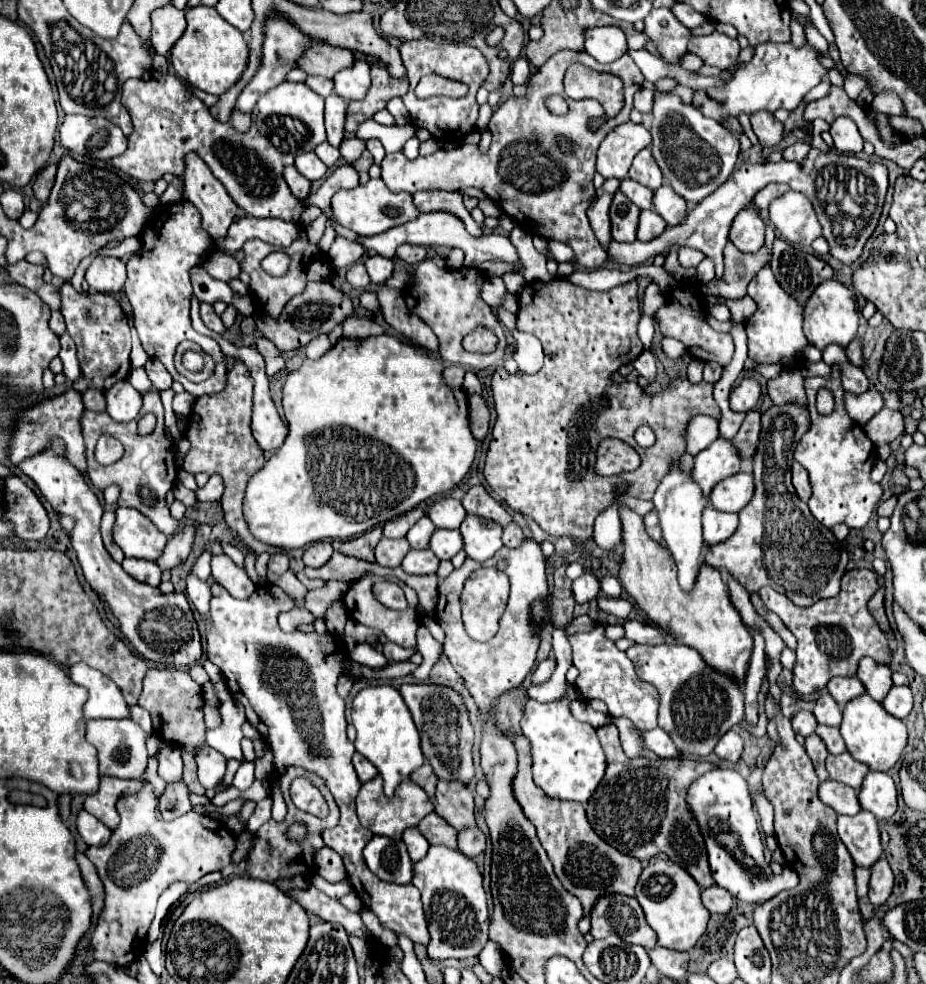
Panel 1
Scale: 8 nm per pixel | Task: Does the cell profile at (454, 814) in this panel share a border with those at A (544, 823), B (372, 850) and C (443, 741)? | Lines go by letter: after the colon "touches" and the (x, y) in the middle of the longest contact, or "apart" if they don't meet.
A: apart
B: apart
C: touches (453, 782)

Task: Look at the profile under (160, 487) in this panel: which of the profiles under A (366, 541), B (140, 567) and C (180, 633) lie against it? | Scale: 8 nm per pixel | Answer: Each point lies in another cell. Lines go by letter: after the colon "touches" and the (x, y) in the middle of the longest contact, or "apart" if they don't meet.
A: apart
B: apart
C: touches (91, 485)

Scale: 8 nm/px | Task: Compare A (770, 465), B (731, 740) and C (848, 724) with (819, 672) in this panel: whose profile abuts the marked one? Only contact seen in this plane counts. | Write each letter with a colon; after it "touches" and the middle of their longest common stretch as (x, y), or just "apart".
A: touches (814, 602)
B: apart
C: apart

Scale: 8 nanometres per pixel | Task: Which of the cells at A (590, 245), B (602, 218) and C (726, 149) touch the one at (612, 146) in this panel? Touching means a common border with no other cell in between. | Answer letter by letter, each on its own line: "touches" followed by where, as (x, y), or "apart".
A: touches (602, 141)
B: touches (614, 177)
C: touches (651, 138)

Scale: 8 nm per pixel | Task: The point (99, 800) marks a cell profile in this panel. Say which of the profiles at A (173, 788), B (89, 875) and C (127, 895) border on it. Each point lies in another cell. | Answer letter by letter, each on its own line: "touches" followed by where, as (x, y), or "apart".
A: apart
B: apart
C: touches (118, 800)

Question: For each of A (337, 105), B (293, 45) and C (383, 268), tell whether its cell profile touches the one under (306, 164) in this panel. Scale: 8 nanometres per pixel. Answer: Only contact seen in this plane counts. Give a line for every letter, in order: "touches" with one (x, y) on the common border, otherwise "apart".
A: apart
B: apart
C: apart

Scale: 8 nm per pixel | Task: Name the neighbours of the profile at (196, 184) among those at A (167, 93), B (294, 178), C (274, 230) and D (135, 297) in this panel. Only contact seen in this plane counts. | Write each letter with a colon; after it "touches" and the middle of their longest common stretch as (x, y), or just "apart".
A: touches (212, 173)
B: apart
C: touches (227, 230)
D: touches (211, 236)

